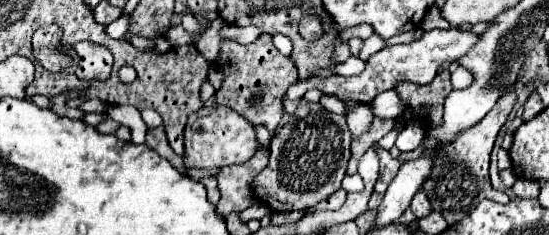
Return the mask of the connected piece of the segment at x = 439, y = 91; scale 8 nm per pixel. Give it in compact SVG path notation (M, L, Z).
M441 71L437 73L437 77L429 83L429 85L413 85L413 83L399 83L395 87L395 91L399 93L399 97L409 105L409 107L421 107L421 105L433 105L429 117L423 121L429 127L437 127L437 123L441 121L443 115L443 101L451 91L451 83L449 83L449 71Z

